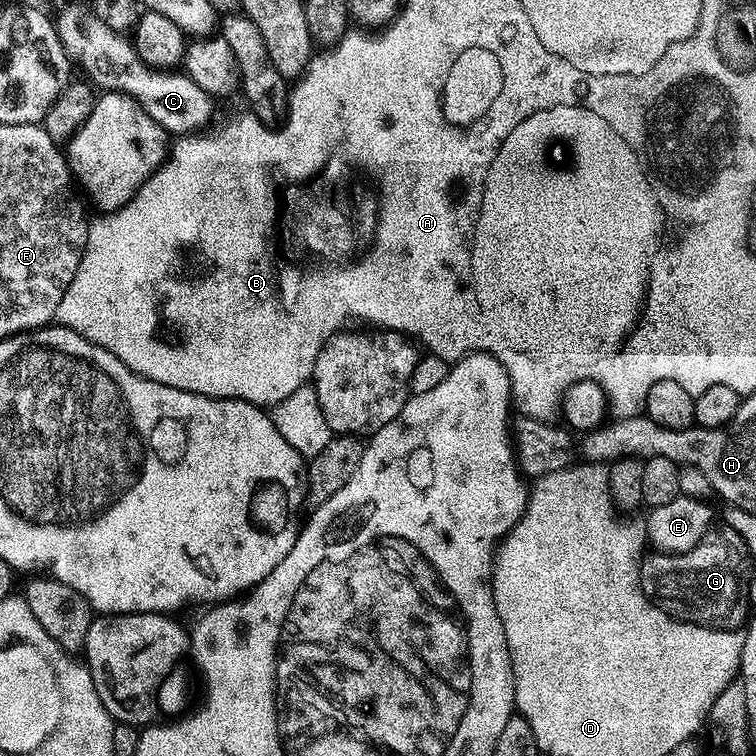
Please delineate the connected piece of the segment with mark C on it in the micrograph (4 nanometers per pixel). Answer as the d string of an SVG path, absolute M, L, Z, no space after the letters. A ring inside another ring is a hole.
M87 3L66 5L60 13L55 13L54 23L69 61L75 67L77 64L97 89L104 92L127 92L165 132L192 134L203 129L200 127L211 118L214 100L206 90L202 90L202 86L198 86L188 75L179 71L148 67L142 62L142 58L138 58L131 39L110 30L110 26L104 25L94 15Z

